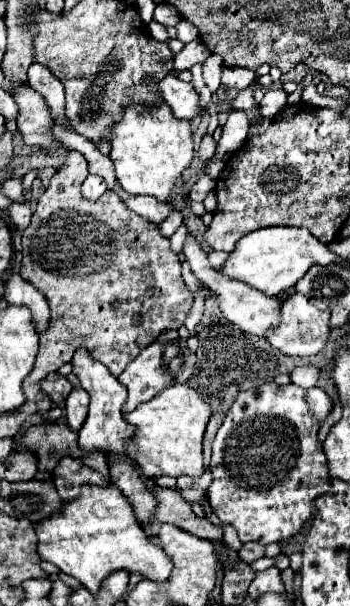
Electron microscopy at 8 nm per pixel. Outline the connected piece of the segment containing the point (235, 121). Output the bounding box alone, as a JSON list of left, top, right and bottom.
[215,110,249,158]

